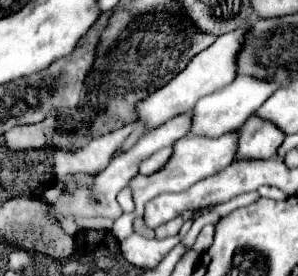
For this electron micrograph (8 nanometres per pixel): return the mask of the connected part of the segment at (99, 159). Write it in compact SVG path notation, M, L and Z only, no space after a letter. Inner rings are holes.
M127 124L111 134L91 140L85 148L75 150L75 152L65 152L63 148L55 146L55 152L53 152L55 176L61 178L71 172L89 172L89 174L103 172L109 166L113 154L119 152L121 144L131 132L133 132L133 124Z

